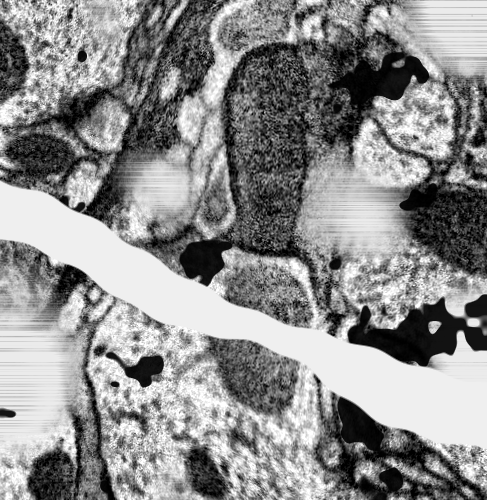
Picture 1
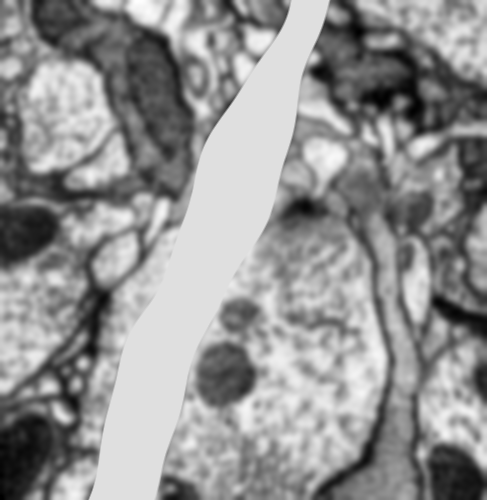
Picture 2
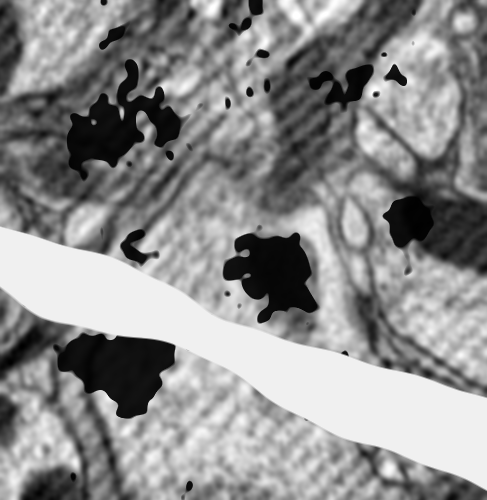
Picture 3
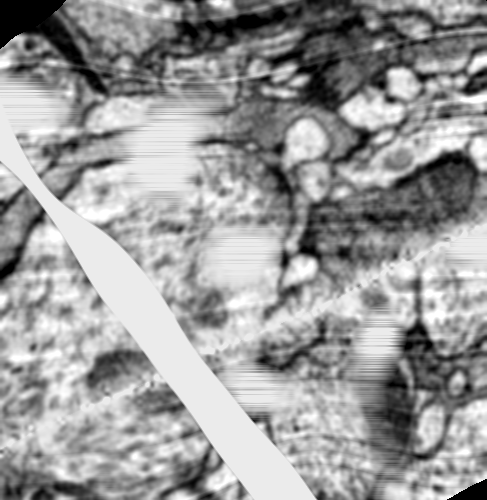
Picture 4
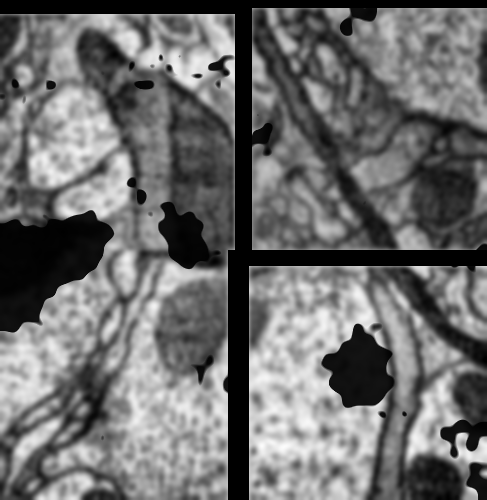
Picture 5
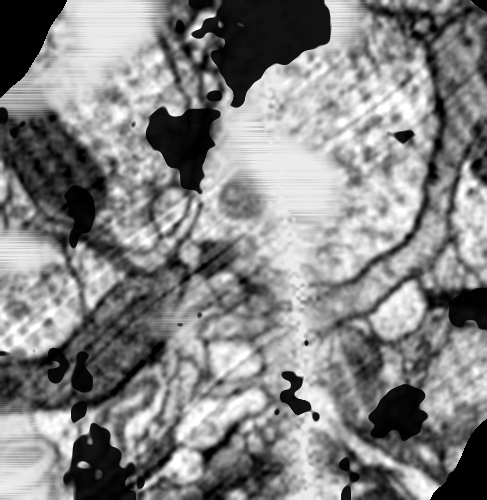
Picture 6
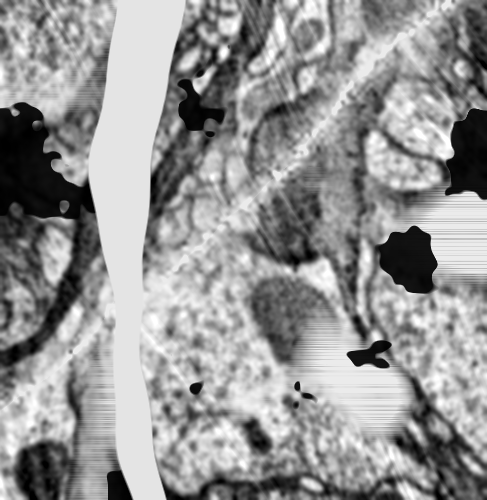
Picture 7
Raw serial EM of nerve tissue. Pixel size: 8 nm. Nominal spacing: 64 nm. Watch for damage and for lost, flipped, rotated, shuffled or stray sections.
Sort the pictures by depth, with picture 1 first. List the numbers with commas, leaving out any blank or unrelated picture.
1, 7, 5, 3, 6, 2, 4

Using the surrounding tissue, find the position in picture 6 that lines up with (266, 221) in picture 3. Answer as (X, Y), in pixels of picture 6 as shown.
(252, 239)

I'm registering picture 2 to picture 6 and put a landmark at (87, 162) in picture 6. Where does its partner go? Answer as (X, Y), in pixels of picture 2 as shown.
(20, 256)

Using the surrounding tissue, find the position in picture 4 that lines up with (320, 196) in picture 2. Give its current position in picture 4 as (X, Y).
(281, 168)

